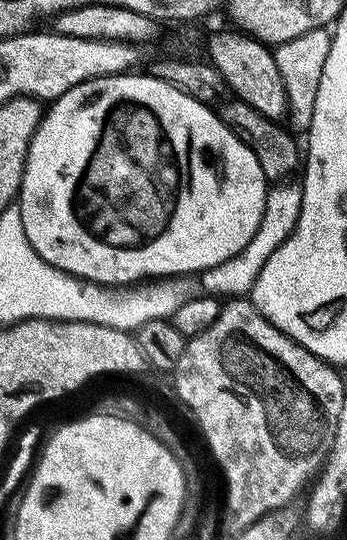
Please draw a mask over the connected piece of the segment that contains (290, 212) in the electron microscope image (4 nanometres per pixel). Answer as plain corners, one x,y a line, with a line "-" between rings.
292,181
277,182
269,186
268,193
264,196
264,212
262,221
258,225
258,233
254,233
250,245
246,245
242,253
230,257
230,261
222,261
222,265
212,267
199,276
201,292
217,297
244,297
251,292
258,273
262,273
266,261
270,261
270,253
274,253
278,245
286,242
298,225
298,217
302,213
304,188
299,182
290,182

